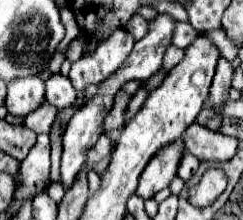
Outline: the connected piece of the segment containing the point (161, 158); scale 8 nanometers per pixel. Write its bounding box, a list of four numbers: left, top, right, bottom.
[137,141,185,199]

